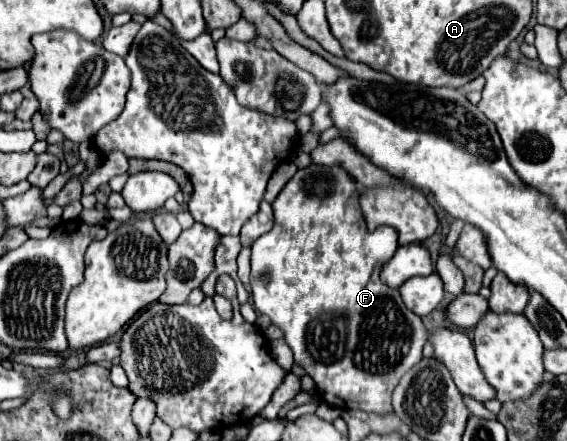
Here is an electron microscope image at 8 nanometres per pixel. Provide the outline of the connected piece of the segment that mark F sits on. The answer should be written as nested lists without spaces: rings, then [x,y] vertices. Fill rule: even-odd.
[[[310,164],[302,170],[298,170],[288,184],[284,186],[284,190],[278,194],[278,198],[274,200],[272,208],[274,208],[274,228],[260,236],[254,246],[252,246],[252,276],[250,276],[250,286],[252,286],[252,302],[254,308],[260,314],[270,316],[272,324],[280,326],[284,330],[284,340],[288,342],[288,346],[294,352],[294,362],[300,364],[302,368],[306,368],[308,376],[312,376],[312,380],[316,382],[316,394],[320,398],[324,398],[326,404],[342,408],[342,410],[362,410],[362,412],[372,412],[372,414],[392,414],[392,390],[396,388],[398,380],[402,378],[404,372],[410,370],[412,364],[422,360],[422,346],[428,340],[430,332],[426,330],[426,326],[422,324],[420,316],[408,312],[408,308],[404,306],[404,302],[400,302],[400,292],[388,288],[386,284],[380,282],[378,278],[378,270],[380,266],[392,258],[392,254],[398,248],[398,232],[392,226],[378,226],[376,230],[368,230],[366,226],[366,218],[360,210],[358,204],[358,186],[356,180],[352,176],[348,176],[348,172],[342,166],[318,166],[318,164]]]

